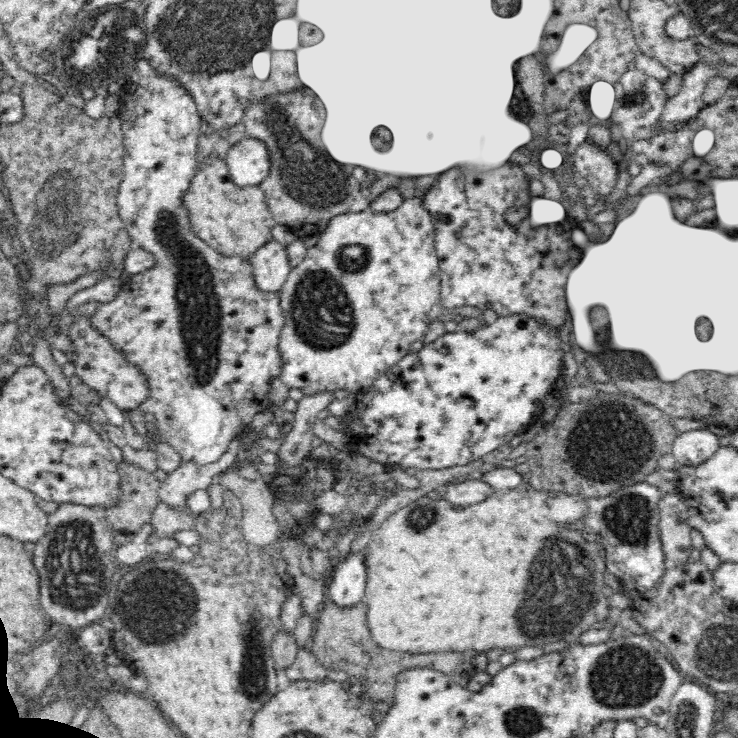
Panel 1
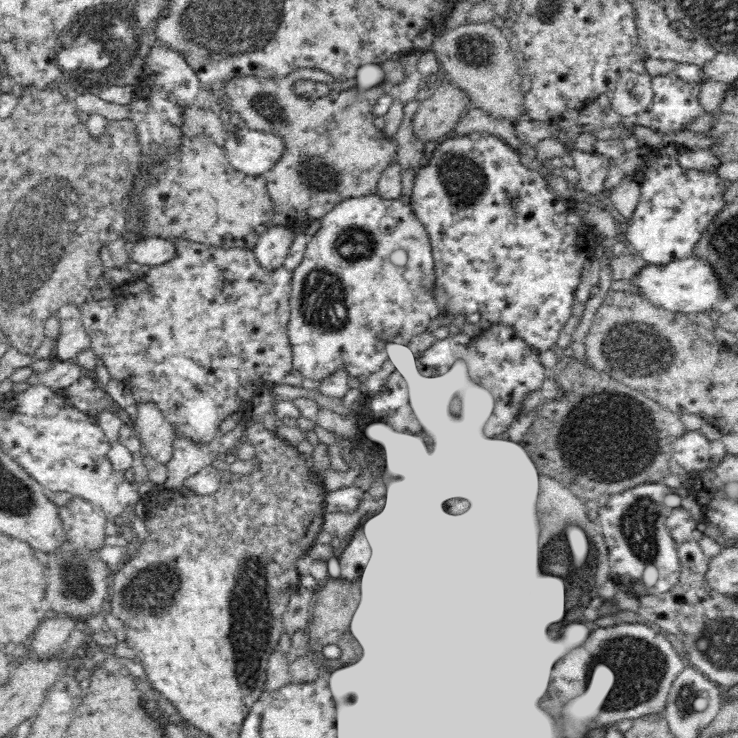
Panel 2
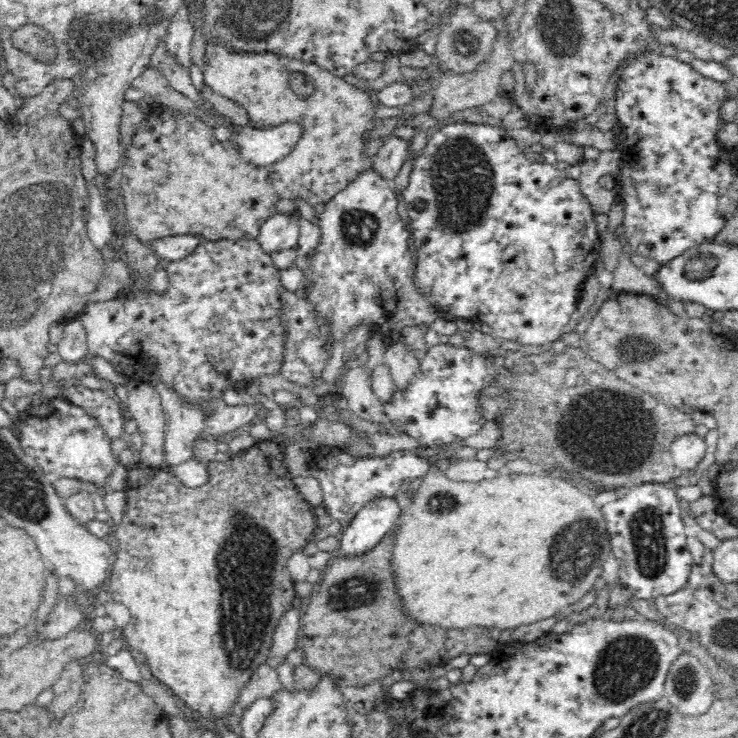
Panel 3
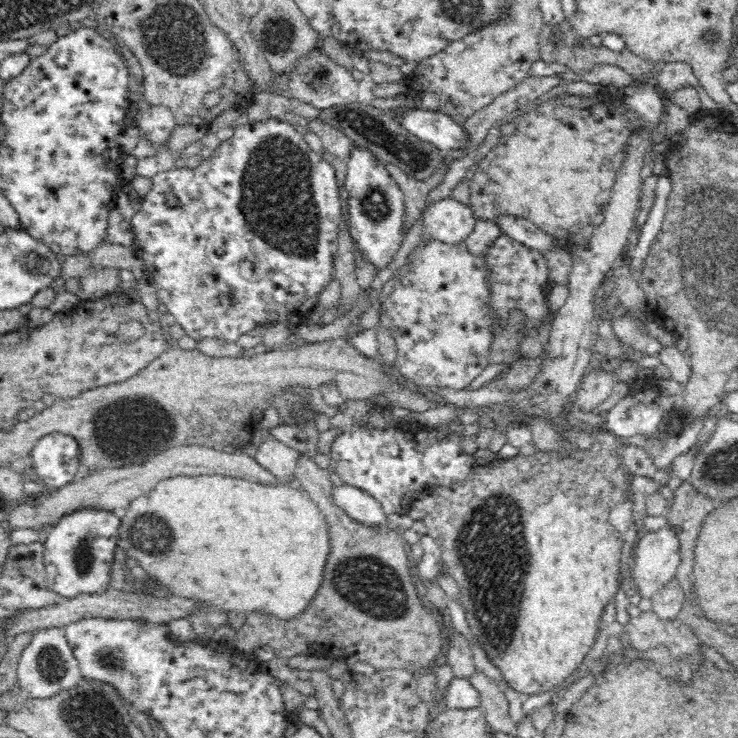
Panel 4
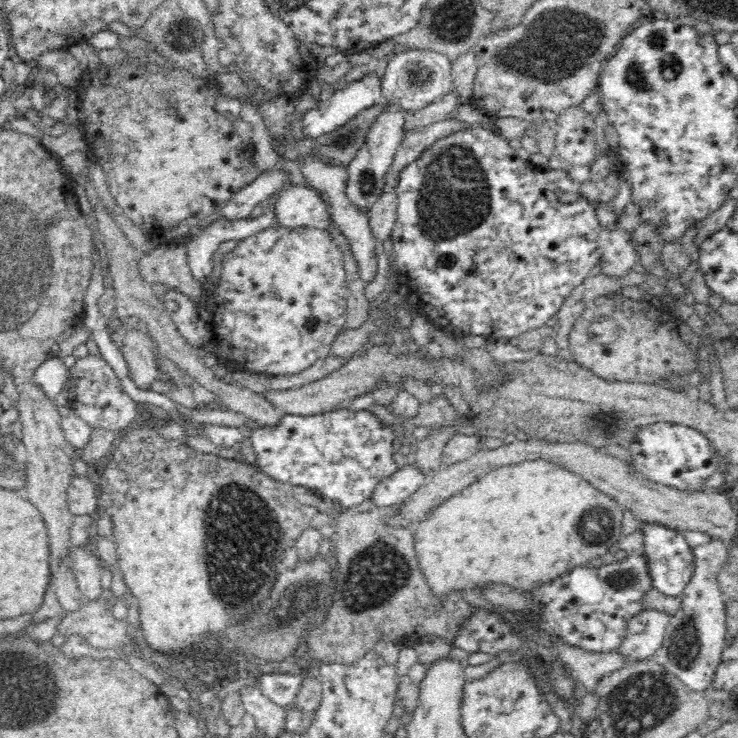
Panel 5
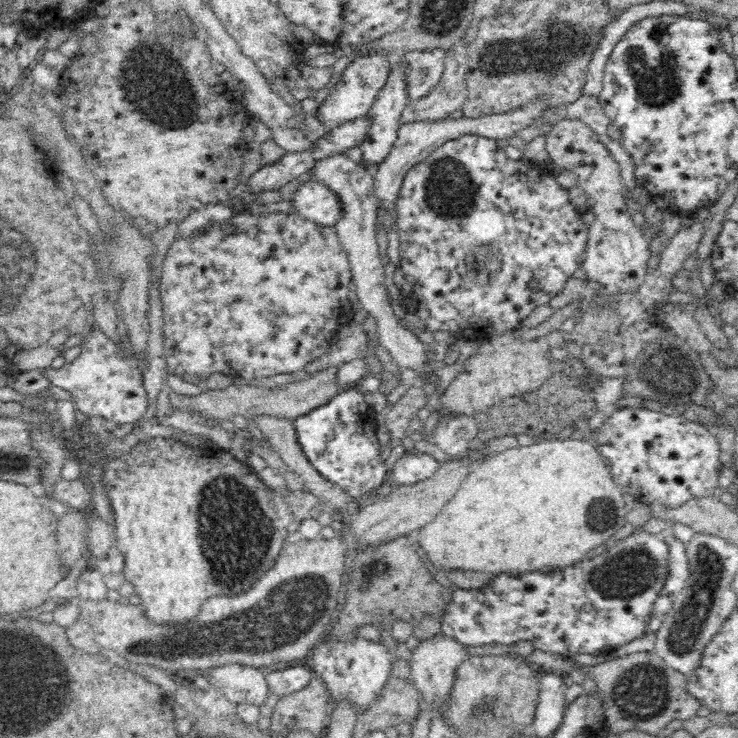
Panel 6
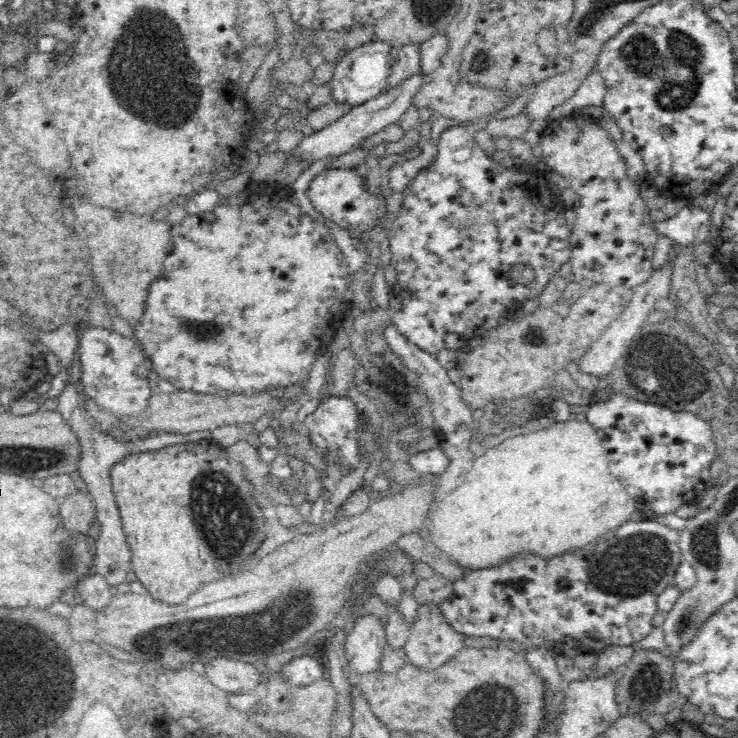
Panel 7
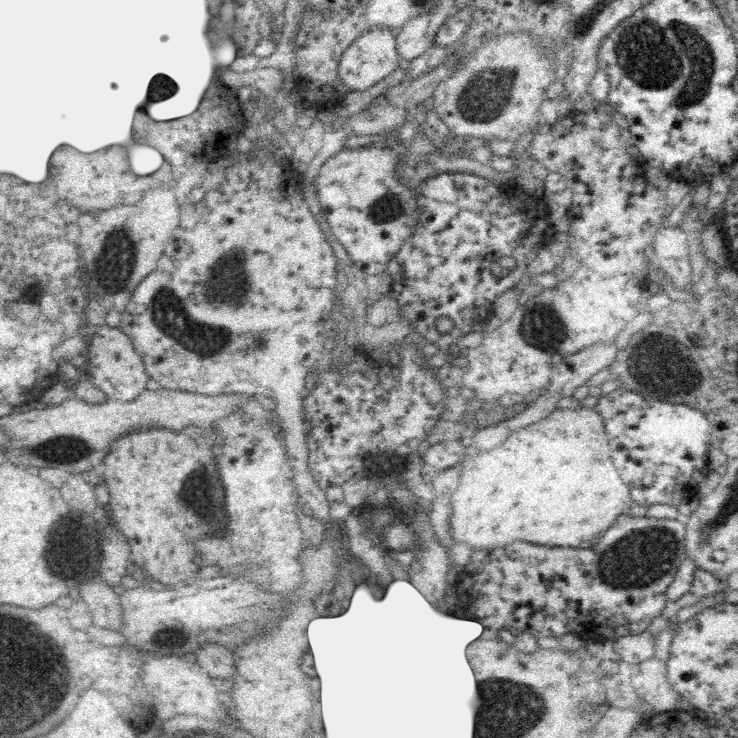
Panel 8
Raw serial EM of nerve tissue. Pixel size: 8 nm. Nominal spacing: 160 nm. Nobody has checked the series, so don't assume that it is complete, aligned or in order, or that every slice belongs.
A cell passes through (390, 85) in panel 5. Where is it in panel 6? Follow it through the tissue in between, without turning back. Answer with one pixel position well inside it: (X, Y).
(426, 67)

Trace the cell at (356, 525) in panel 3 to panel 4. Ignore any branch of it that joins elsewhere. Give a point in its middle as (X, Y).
(355, 502)

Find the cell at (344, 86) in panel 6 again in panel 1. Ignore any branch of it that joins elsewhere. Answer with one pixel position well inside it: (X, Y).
(249, 163)

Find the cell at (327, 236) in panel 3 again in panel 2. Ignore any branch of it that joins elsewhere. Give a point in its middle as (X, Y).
(366, 286)

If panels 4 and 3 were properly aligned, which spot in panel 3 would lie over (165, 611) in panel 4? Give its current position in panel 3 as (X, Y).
(572, 611)

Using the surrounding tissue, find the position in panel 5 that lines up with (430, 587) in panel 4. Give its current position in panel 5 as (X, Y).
(307, 587)

